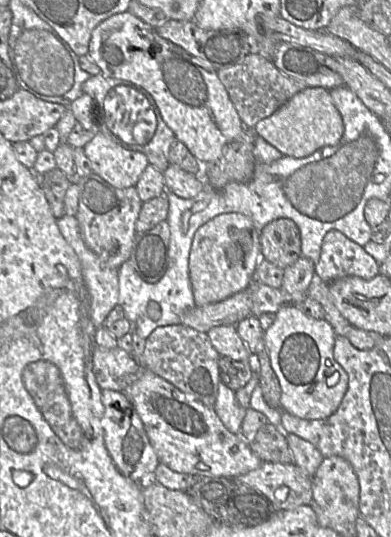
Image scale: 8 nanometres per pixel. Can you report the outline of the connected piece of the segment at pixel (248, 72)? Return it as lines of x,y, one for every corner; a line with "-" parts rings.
258,53
248,54
242,62
217,70
217,76
225,87
242,123
248,129
262,119
271,116
295,94
307,86
279,71
271,59

